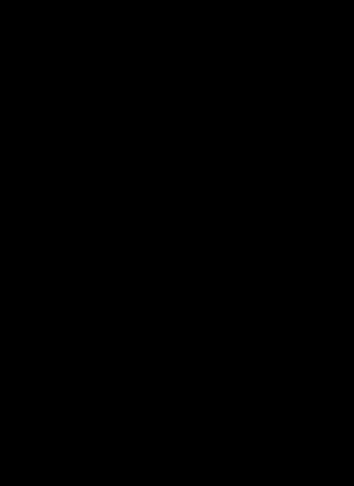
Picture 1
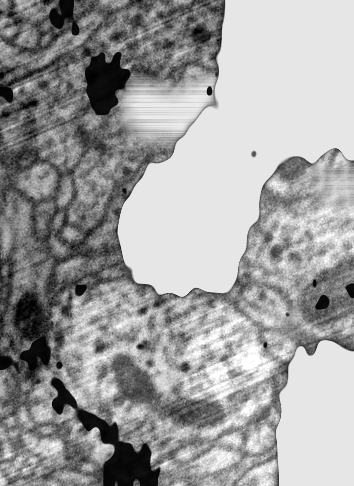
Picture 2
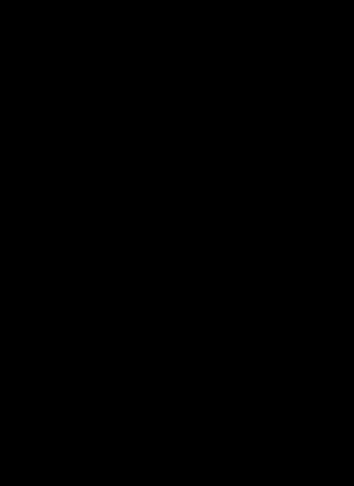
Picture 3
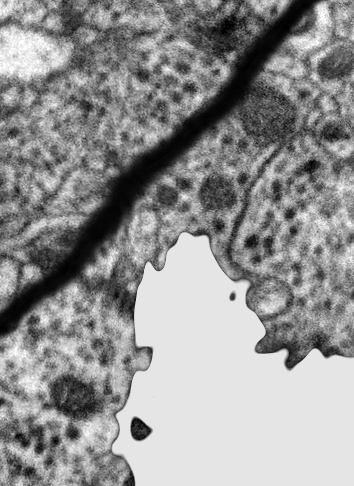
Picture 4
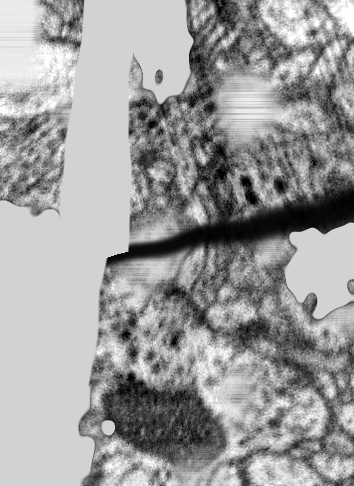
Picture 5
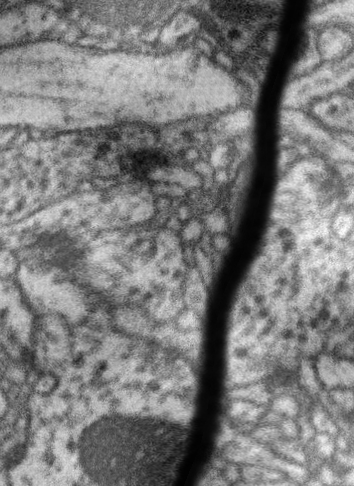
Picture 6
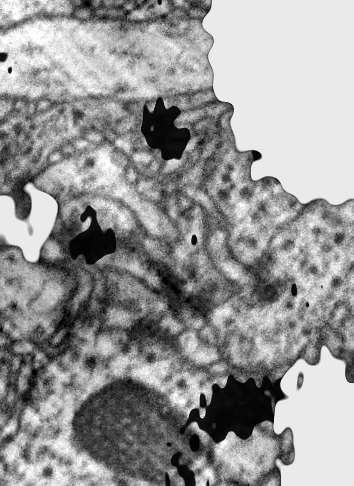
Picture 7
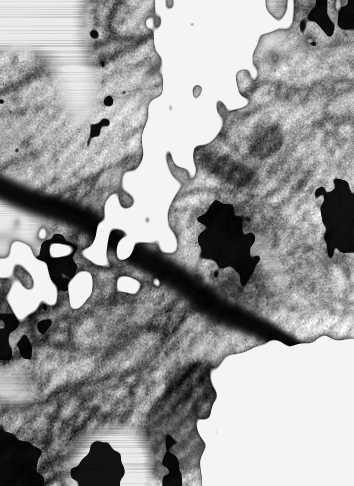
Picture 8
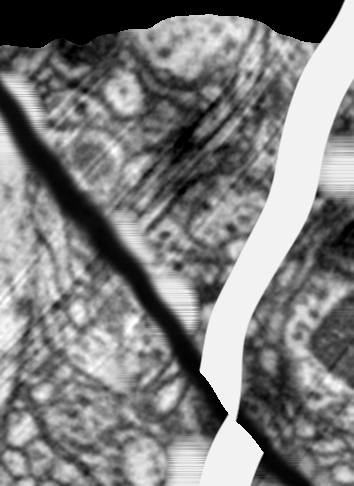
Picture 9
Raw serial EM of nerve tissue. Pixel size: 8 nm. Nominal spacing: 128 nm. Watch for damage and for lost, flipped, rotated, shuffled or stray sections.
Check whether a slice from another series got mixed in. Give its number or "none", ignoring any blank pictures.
8

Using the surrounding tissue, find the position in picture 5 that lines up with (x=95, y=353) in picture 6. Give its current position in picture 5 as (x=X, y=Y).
(x=116, y=306)

